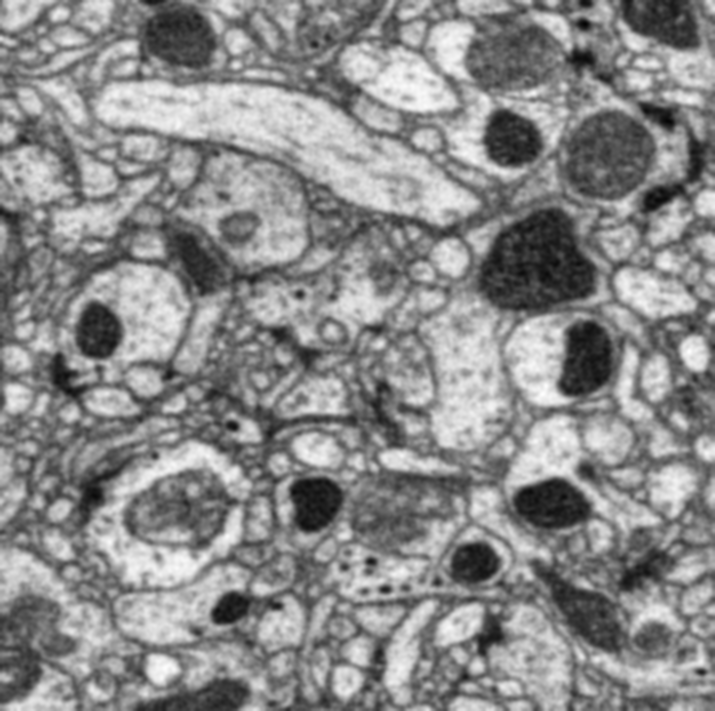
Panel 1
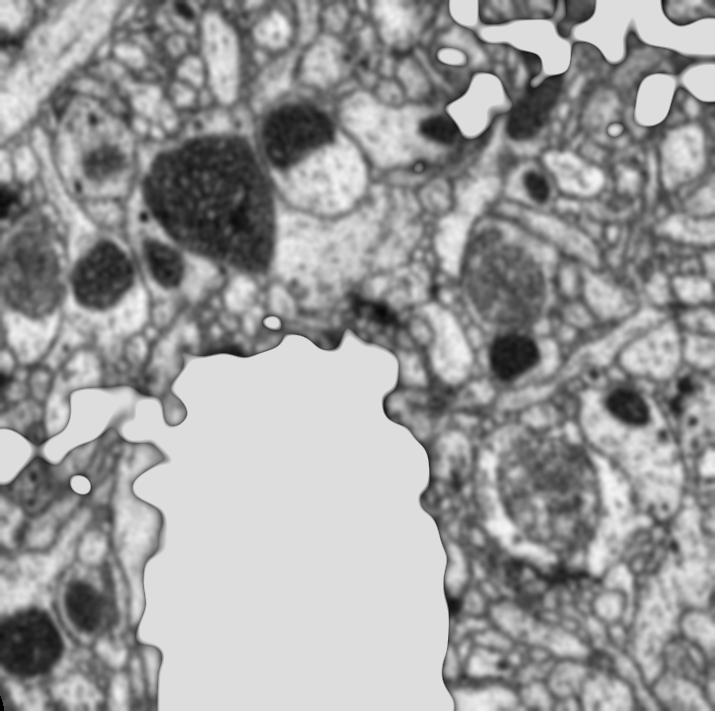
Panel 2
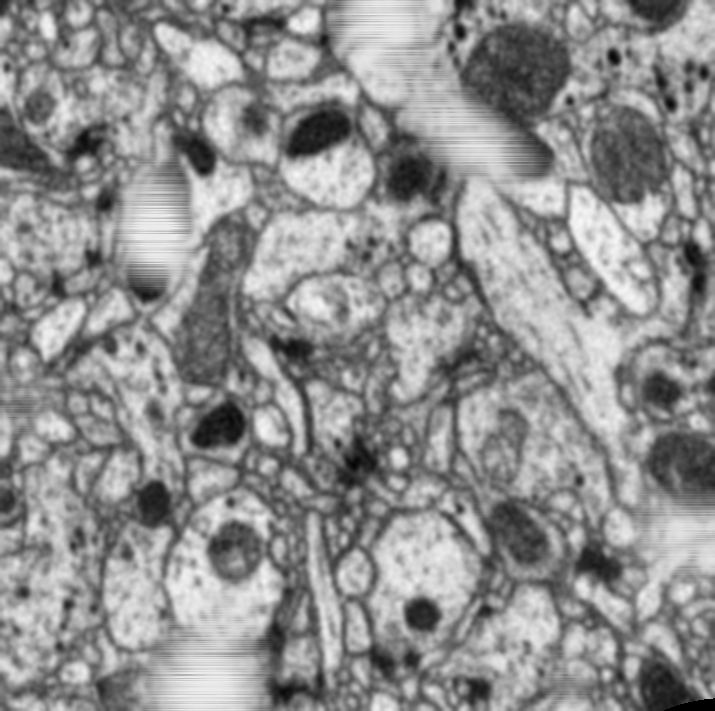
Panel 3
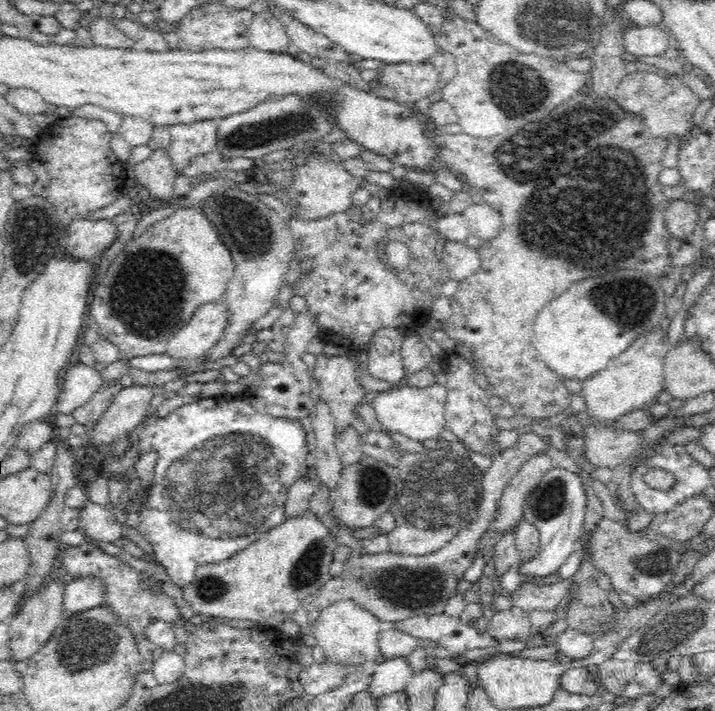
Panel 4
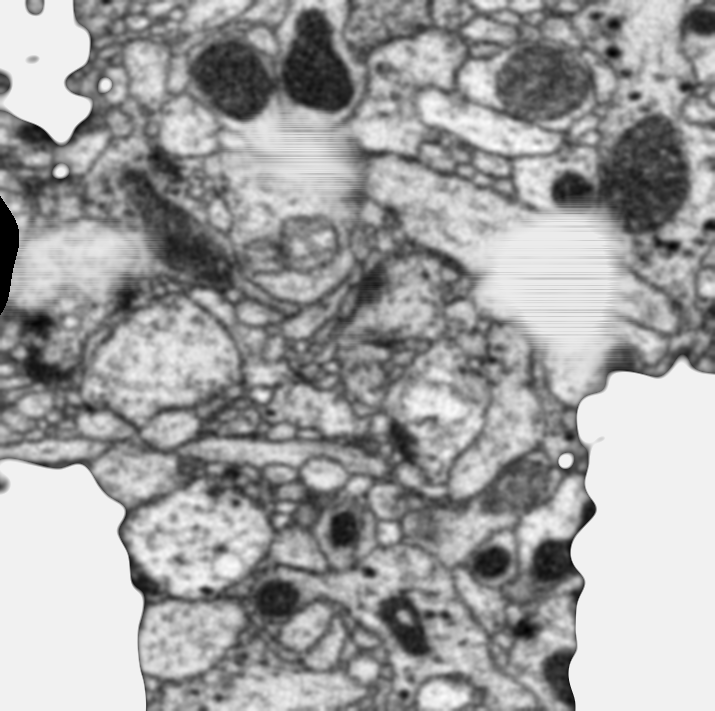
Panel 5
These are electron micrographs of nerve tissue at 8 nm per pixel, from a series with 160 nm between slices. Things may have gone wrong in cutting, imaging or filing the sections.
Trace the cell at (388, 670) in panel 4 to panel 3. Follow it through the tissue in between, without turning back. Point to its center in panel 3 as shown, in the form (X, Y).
(54, 427)

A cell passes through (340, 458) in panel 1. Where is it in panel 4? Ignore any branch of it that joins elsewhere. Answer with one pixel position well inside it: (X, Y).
(419, 414)

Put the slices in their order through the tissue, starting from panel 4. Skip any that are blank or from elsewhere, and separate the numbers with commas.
4, 2, 1, 3, 5

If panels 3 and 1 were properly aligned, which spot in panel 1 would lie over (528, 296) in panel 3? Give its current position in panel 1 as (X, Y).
(385, 176)

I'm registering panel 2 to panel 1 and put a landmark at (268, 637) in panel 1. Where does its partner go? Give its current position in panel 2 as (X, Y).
(652, 371)

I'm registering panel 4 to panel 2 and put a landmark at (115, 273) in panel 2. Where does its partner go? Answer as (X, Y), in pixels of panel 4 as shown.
(529, 106)

